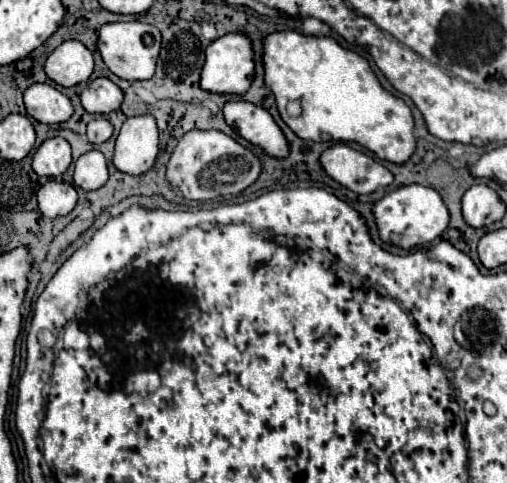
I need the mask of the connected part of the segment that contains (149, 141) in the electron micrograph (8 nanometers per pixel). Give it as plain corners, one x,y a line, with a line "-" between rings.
152,115
128,117
116,137
114,167
128,175
146,173
158,155
158,127

